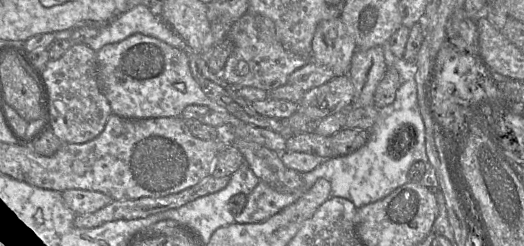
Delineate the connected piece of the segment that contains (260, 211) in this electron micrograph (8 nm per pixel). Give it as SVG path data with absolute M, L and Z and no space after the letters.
M260 181L253 191L247 195L247 203L243 211L234 215L235 223L263 222L293 204L300 197L292 193L278 192L268 184Z

